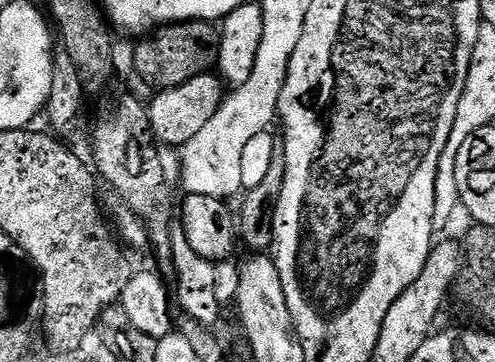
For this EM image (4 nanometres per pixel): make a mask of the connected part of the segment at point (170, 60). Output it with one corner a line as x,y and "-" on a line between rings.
194,20
162,26
152,36
142,37
138,42
141,43
133,50
133,66
147,85
160,92
179,88
179,84
187,84
187,80
195,76
210,73
217,64
221,36
212,21

